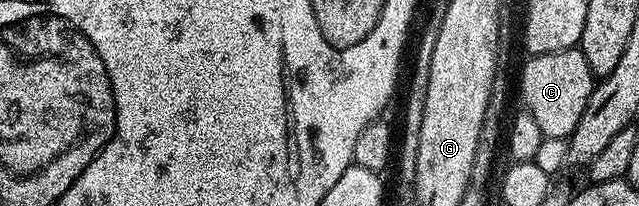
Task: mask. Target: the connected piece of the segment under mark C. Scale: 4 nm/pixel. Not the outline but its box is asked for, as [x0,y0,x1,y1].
[521,48,595,139]

